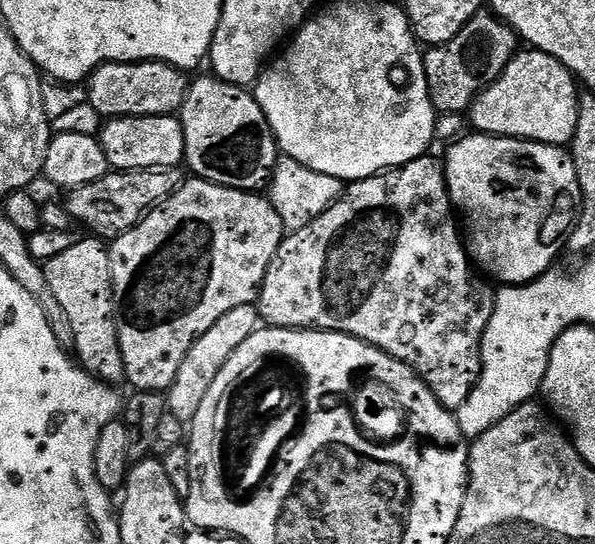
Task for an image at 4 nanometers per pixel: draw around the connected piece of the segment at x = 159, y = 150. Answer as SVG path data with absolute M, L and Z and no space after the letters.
M177 115L172 116L120 116L109 121L110 124L100 132L102 149L108 158L111 169L119 172L139 172L140 170L165 170L177 168L186 159L186 142L182 121Z

